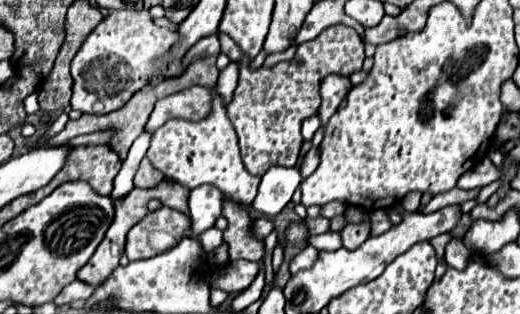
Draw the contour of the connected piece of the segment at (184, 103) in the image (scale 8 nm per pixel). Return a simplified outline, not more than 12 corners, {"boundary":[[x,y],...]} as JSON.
{"boundary":[[192,86],[156,102],[146,130],[170,118],[202,120],[212,96]]}

